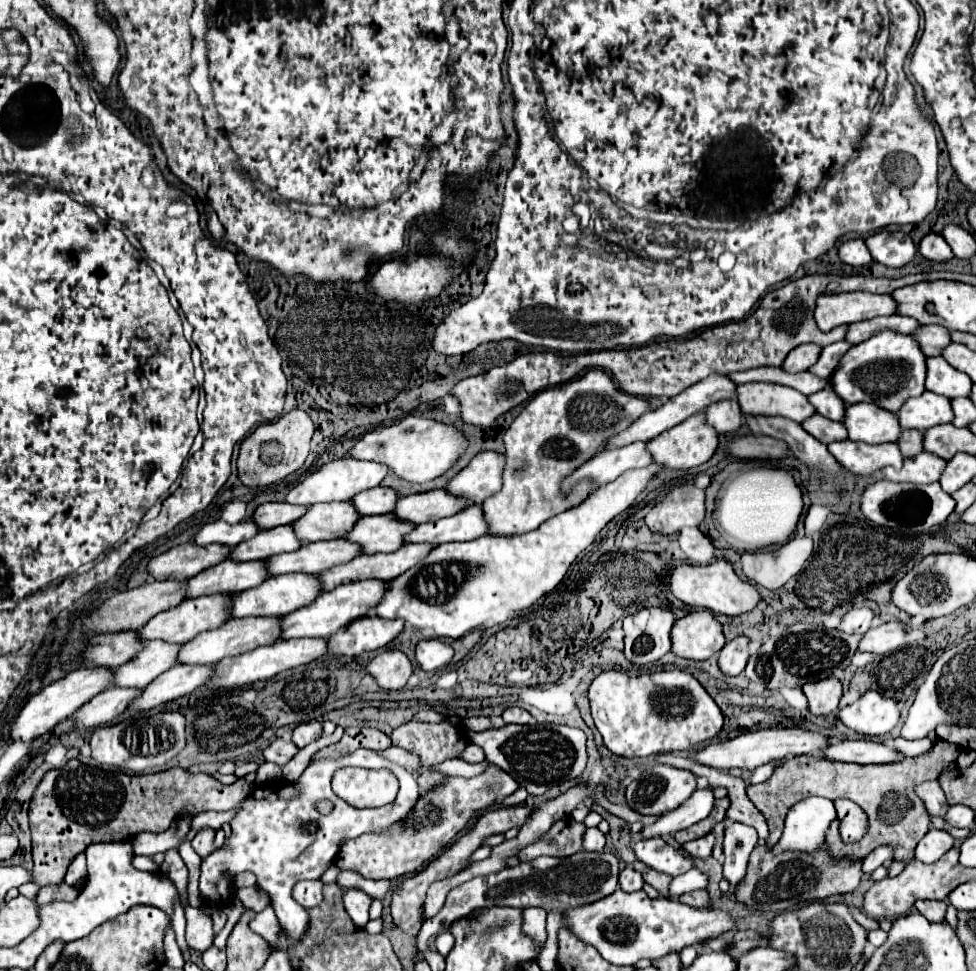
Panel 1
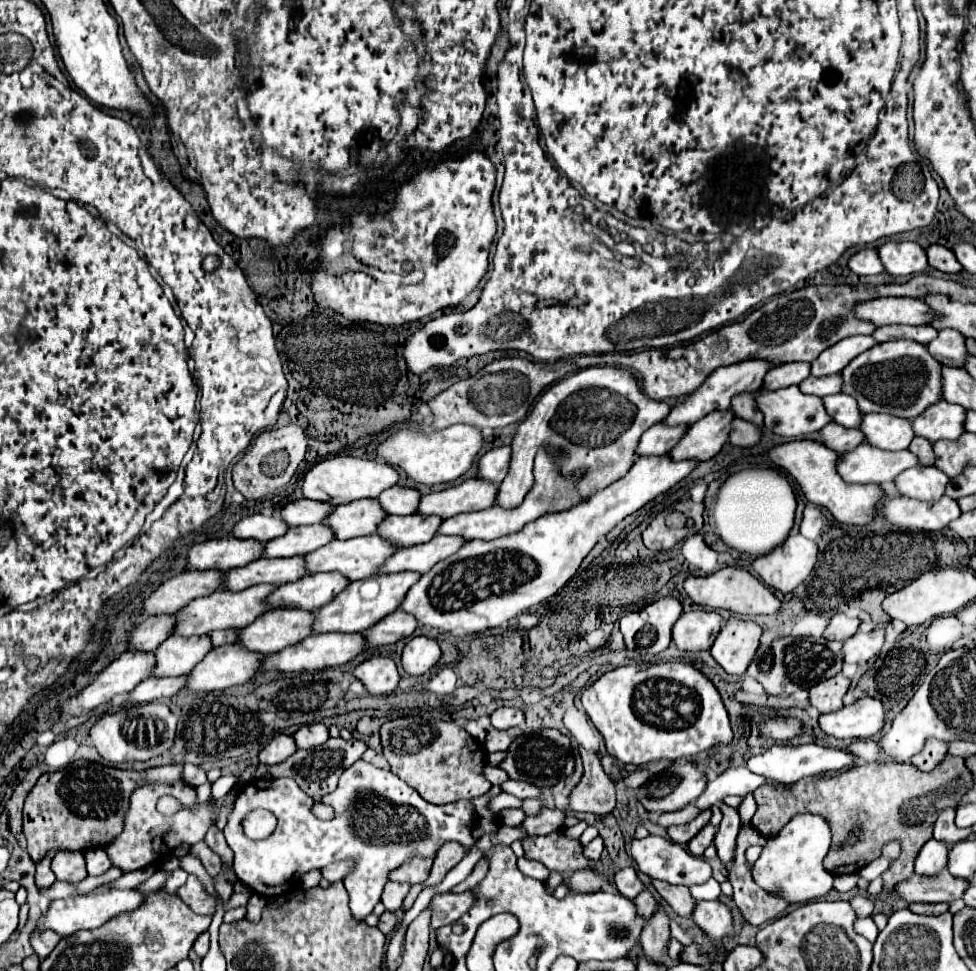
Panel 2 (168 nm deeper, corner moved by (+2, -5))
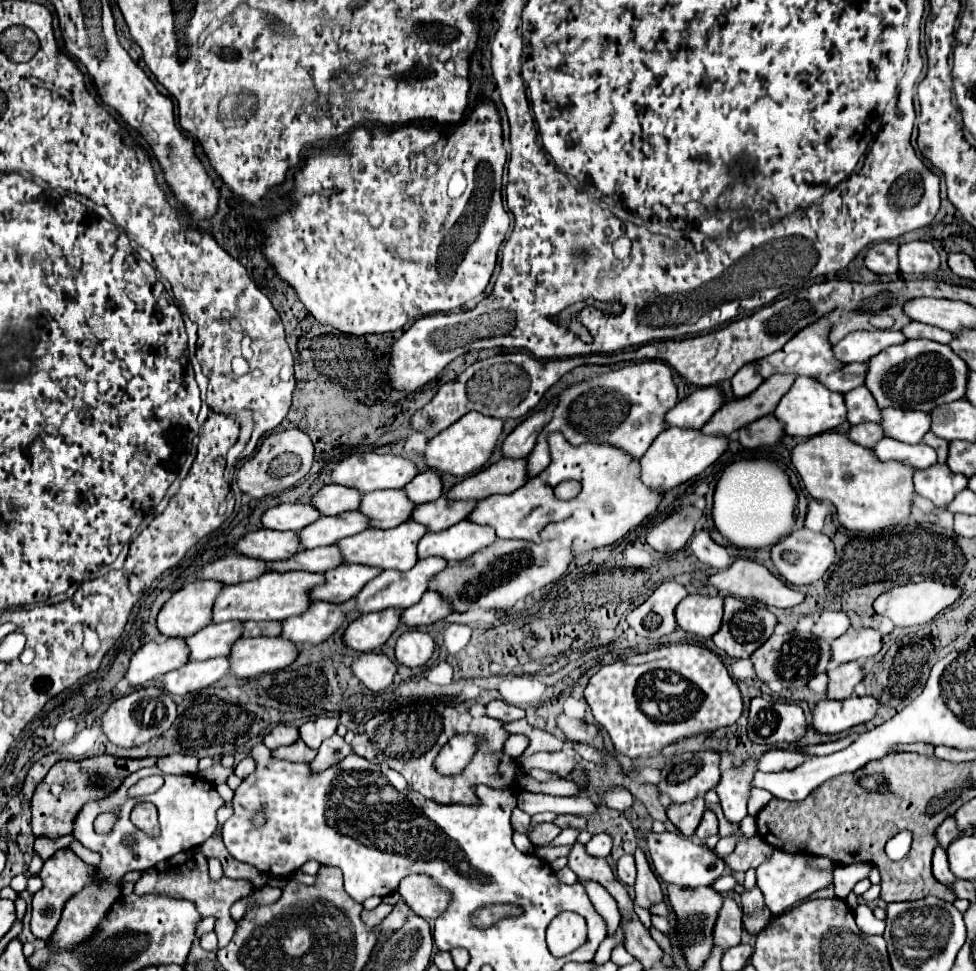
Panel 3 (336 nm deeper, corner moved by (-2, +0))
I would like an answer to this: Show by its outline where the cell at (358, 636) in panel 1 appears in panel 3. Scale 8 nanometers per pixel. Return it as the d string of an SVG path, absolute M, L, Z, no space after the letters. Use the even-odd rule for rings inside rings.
M428 591L422 595L422 599L418 603L414 603L412 607L408 607L400 613L400 623L408 625L408 627L430 625L434 621L444 619L450 613L452 613L452 609L448 609L448 605L444 605L444 599L438 593Z

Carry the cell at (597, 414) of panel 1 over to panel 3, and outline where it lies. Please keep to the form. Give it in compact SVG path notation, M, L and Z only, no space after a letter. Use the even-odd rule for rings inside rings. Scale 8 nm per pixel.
M662 361L632 363L586 381L578 381L558 393L554 417L542 427L532 453L526 457L526 473L528 477L536 477L546 469L550 461L546 435L550 431L560 431L572 445L612 445L628 453L632 459L640 459L658 433L664 431L664 413L672 409L676 401L678 395L672 381L672 369Z

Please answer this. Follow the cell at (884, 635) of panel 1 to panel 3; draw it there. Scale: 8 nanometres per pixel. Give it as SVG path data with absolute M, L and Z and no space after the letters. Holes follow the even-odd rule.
M850 629L832 641L832 661L848 663L858 657L874 657L882 647L882 635L876 629Z

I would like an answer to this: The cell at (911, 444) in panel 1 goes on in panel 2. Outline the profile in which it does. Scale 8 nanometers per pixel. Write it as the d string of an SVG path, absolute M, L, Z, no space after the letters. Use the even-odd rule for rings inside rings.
M916 436L910 444L910 452L914 452L920 458L920 464L924 464L924 466L932 466L936 460L934 450L932 450L932 442L928 442L926 438Z

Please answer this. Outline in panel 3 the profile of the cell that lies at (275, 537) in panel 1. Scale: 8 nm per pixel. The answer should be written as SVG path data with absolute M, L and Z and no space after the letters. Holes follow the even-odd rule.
M348 511L336 517L320 517L320 521L314 521L298 533L298 541L302 549L314 549L320 545L334 545L336 541L356 535L362 529L368 529L368 521L364 521L362 513Z

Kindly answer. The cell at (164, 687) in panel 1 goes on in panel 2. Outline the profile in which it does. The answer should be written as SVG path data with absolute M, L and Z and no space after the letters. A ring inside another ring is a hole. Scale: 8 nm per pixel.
M236 644L218 646L188 674L186 688L194 692L212 692L246 684L260 670L260 658L266 656L240 650Z

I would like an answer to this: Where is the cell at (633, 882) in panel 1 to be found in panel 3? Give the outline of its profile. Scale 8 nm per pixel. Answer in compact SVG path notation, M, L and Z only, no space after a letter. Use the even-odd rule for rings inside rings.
M624 855L618 859L618 879L624 883L624 885L634 885L636 881L636 863L634 863L634 857L632 855Z

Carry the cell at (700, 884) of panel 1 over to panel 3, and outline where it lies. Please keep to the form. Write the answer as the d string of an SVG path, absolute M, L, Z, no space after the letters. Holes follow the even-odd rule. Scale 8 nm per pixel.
M722 875L722 877L718 877L710 887L714 889L714 891L718 891L718 893L730 893L732 889L734 889L734 885L736 885L736 879L734 877L728 877L728 875Z

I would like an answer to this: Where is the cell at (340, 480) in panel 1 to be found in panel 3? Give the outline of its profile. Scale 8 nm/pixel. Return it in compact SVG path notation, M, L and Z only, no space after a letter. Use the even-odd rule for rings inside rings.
M354 453L338 461L332 469L330 483L358 489L360 493L370 493L376 489L402 489L408 481L418 475L418 469L412 461L398 455L378 455L378 453Z

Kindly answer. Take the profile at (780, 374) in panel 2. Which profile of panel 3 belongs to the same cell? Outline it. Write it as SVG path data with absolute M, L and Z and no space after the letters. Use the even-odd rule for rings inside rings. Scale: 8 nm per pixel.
M778 373L768 377L752 395L722 405L710 417L708 425L704 425L700 429L702 435L730 437L734 431L742 429L750 421L770 415L774 411L774 407L778 405L780 397L784 397L790 391L794 379L796 379L794 375L778 375Z

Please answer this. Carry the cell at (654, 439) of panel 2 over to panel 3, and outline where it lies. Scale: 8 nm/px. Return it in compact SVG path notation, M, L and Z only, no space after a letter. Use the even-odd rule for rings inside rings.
M716 387L696 389L690 397L680 401L674 409L670 409L664 417L666 427L680 429L700 429L716 409L722 405L722 395Z

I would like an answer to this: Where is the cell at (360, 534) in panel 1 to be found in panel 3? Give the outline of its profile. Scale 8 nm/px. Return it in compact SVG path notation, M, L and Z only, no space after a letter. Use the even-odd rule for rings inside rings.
M440 497L438 501L418 505L412 511L412 519L428 527L428 531L444 531L468 517L472 505L476 505L476 501L448 501L446 497Z

